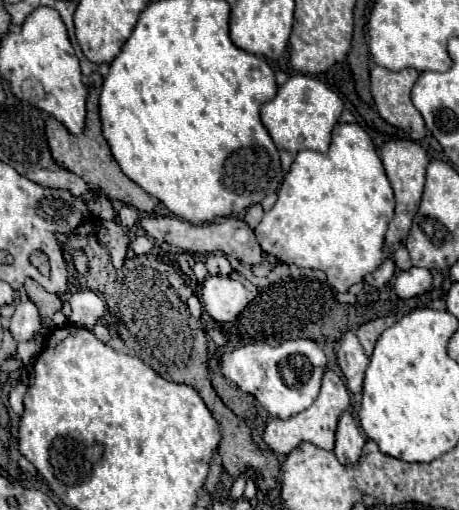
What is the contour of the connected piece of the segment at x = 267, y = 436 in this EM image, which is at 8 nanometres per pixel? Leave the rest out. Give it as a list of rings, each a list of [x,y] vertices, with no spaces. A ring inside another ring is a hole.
[[[325,370],[323,374],[323,382],[321,382],[321,392],[317,396],[317,400],[303,412],[281,420],[281,418],[273,418],[263,434],[265,444],[277,452],[277,454],[289,454],[295,446],[299,446],[301,442],[311,442],[323,450],[333,450],[333,442],[335,442],[335,428],[337,428],[337,420],[341,416],[341,412],[345,412],[349,406],[349,392],[343,384],[343,380],[333,372],[333,370]]]

